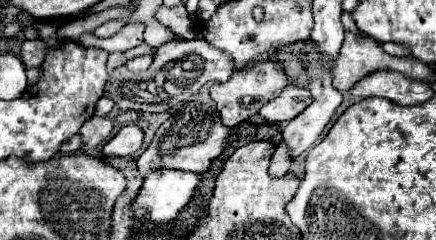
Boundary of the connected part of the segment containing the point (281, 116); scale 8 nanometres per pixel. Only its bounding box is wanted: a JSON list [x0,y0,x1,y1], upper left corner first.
[260,85,312,123]

